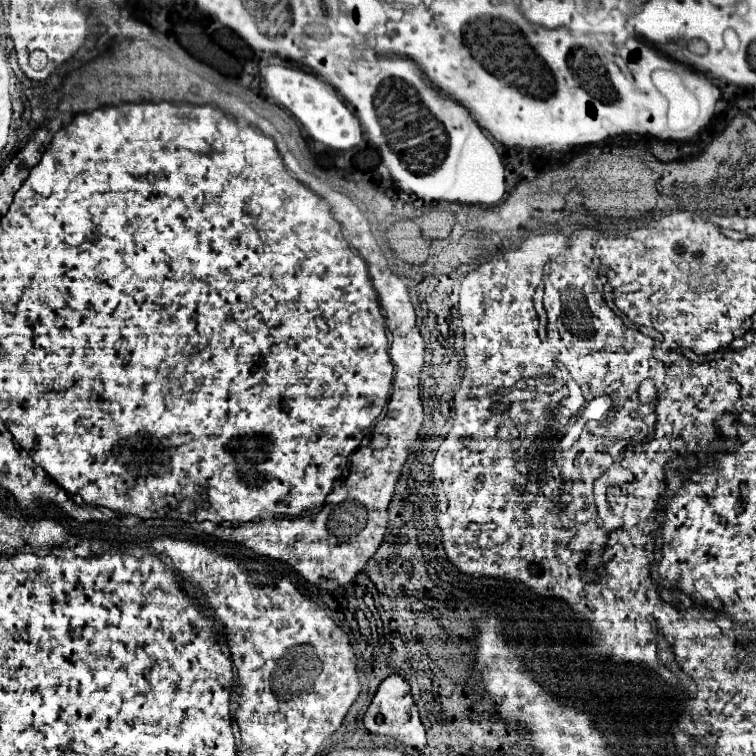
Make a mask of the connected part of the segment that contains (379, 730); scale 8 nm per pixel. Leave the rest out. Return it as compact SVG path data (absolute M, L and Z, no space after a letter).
M396 674L394 676L388 676L380 684L380 688L378 688L378 692L376 692L370 708L366 710L364 726L372 734L390 736L390 738L394 738L394 740L398 740L398 742L402 742L402 744L406 744L410 748L416 748L418 752L422 752L426 748L426 730L424 730L424 726L420 722L420 716L418 716L414 698L410 694L410 686L408 686L408 682L404 678L400 678Z

